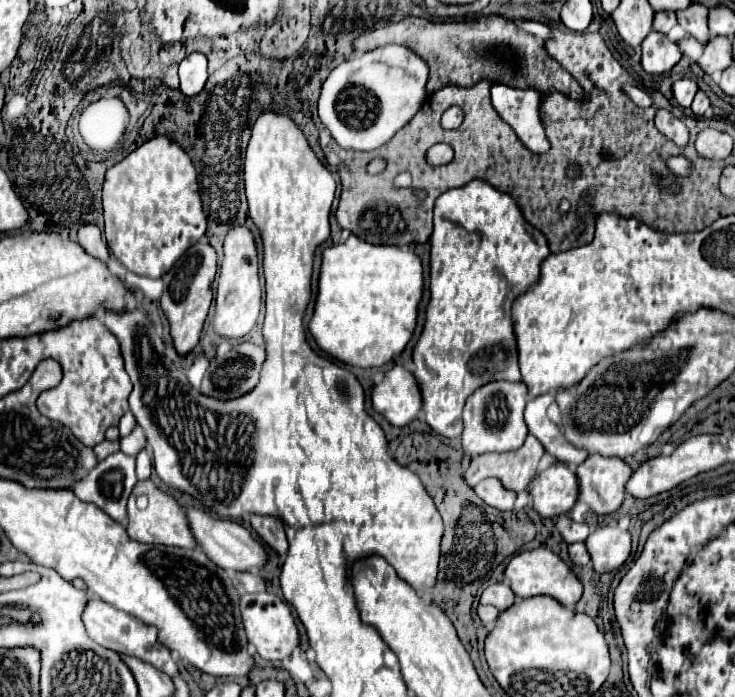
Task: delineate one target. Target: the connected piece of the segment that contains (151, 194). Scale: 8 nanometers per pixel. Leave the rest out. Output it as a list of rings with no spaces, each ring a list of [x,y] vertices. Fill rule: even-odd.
[[[167,137],[149,139],[137,147],[105,175],[103,217],[111,253],[131,273],[161,279],[207,229],[197,173],[189,155]]]

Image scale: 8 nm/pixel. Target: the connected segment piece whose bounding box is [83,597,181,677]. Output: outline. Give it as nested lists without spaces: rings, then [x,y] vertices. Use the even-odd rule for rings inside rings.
[[[93,597],[83,613],[83,623],[87,627],[87,633],[89,637],[107,647],[107,649],[113,649],[117,653],[123,653],[123,655],[129,655],[129,657],[139,657],[141,661],[147,661],[149,665],[155,665],[155,669],[163,669],[163,673],[167,673],[169,677],[179,677],[179,667],[175,663],[175,657],[171,657],[171,651],[169,649],[163,649],[159,645],[159,639],[157,639],[157,633],[155,629],[151,629],[149,625],[143,625],[141,621],[135,621],[135,617],[131,617],[129,613],[123,613],[111,605],[107,605],[105,601],[99,601],[97,597]]]

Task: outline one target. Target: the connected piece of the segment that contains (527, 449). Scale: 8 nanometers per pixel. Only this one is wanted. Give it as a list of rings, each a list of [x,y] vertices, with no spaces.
[[[527,435],[523,447],[517,451],[477,455],[471,461],[469,469],[465,471],[465,481],[471,487],[475,487],[479,481],[483,481],[487,477],[497,477],[497,479],[501,479],[501,483],[507,489],[521,493],[535,479],[537,465],[539,465],[539,459],[543,457],[543,453],[545,453],[545,449],[539,445],[539,441],[531,435]]]

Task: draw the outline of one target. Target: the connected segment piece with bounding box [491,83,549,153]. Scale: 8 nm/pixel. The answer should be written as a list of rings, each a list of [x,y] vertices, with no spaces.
[[[503,83],[491,87],[491,103],[499,117],[513,127],[523,145],[535,153],[545,153],[549,141],[539,117],[541,95],[535,89],[515,89]]]

